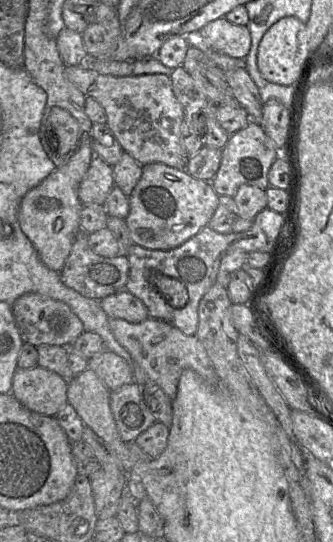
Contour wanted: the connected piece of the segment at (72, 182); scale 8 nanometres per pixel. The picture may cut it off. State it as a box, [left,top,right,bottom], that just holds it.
[18,133,94,272]

